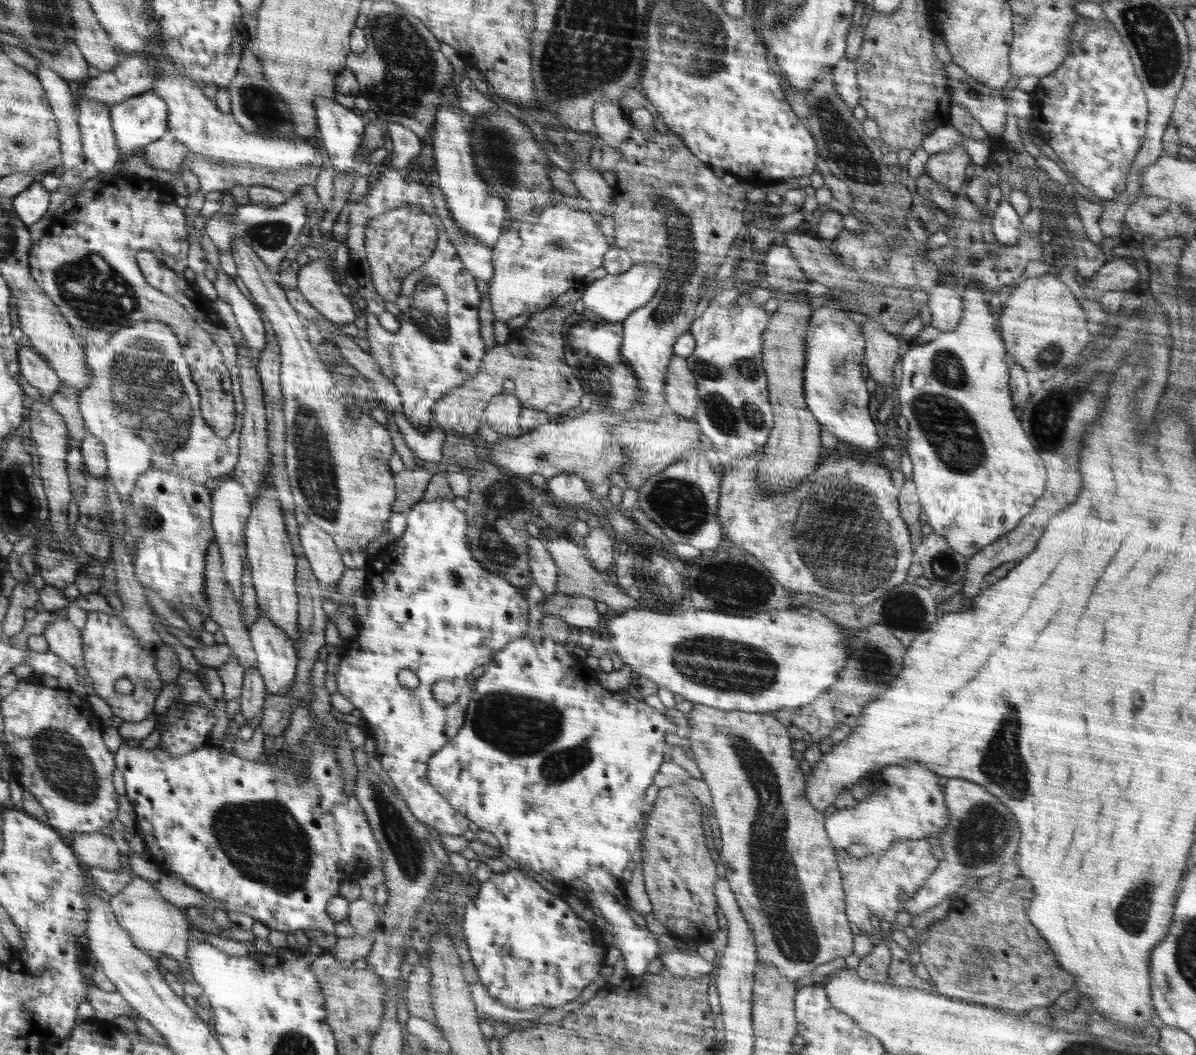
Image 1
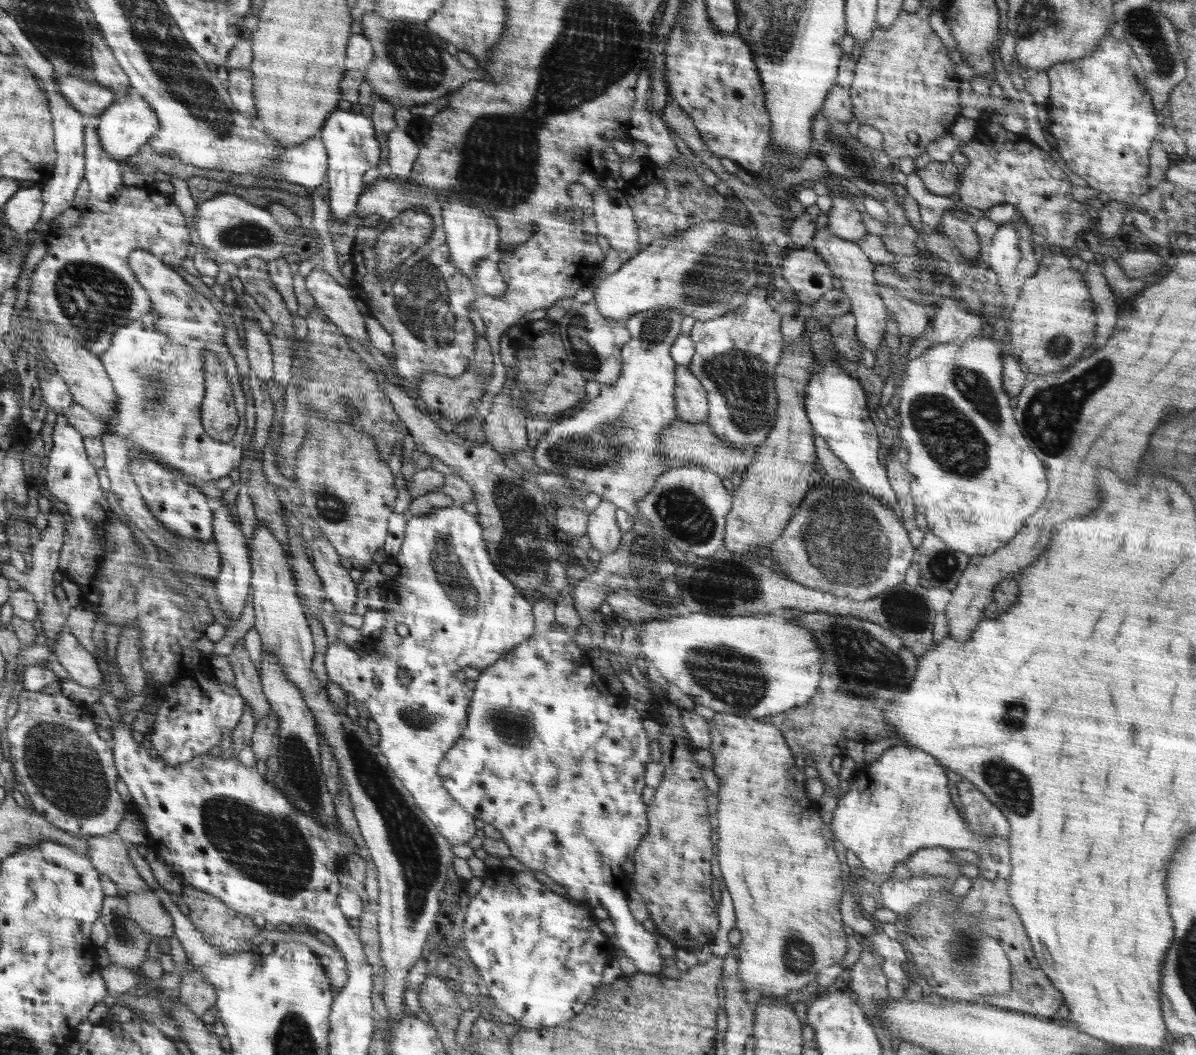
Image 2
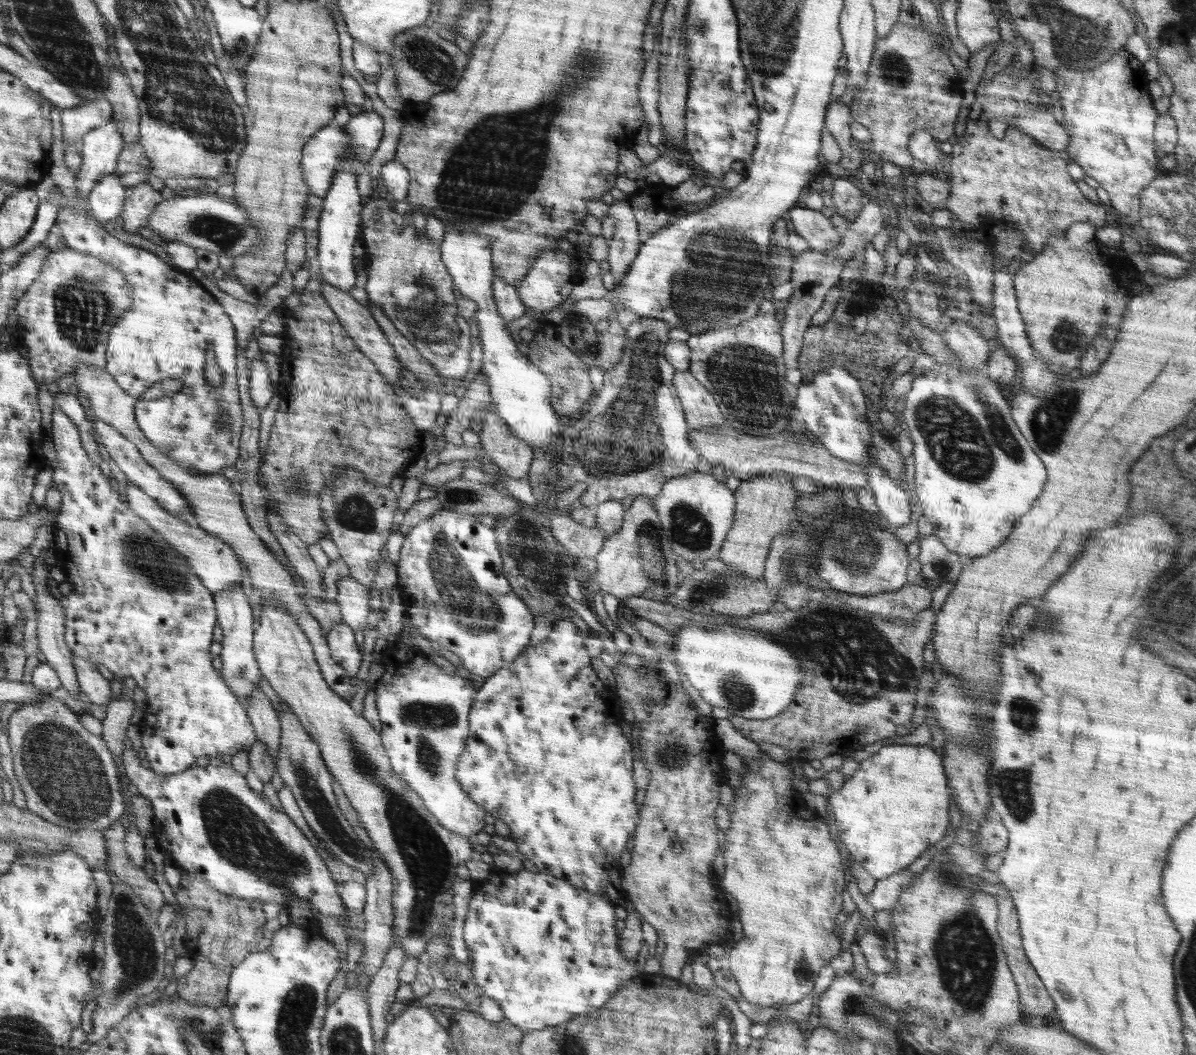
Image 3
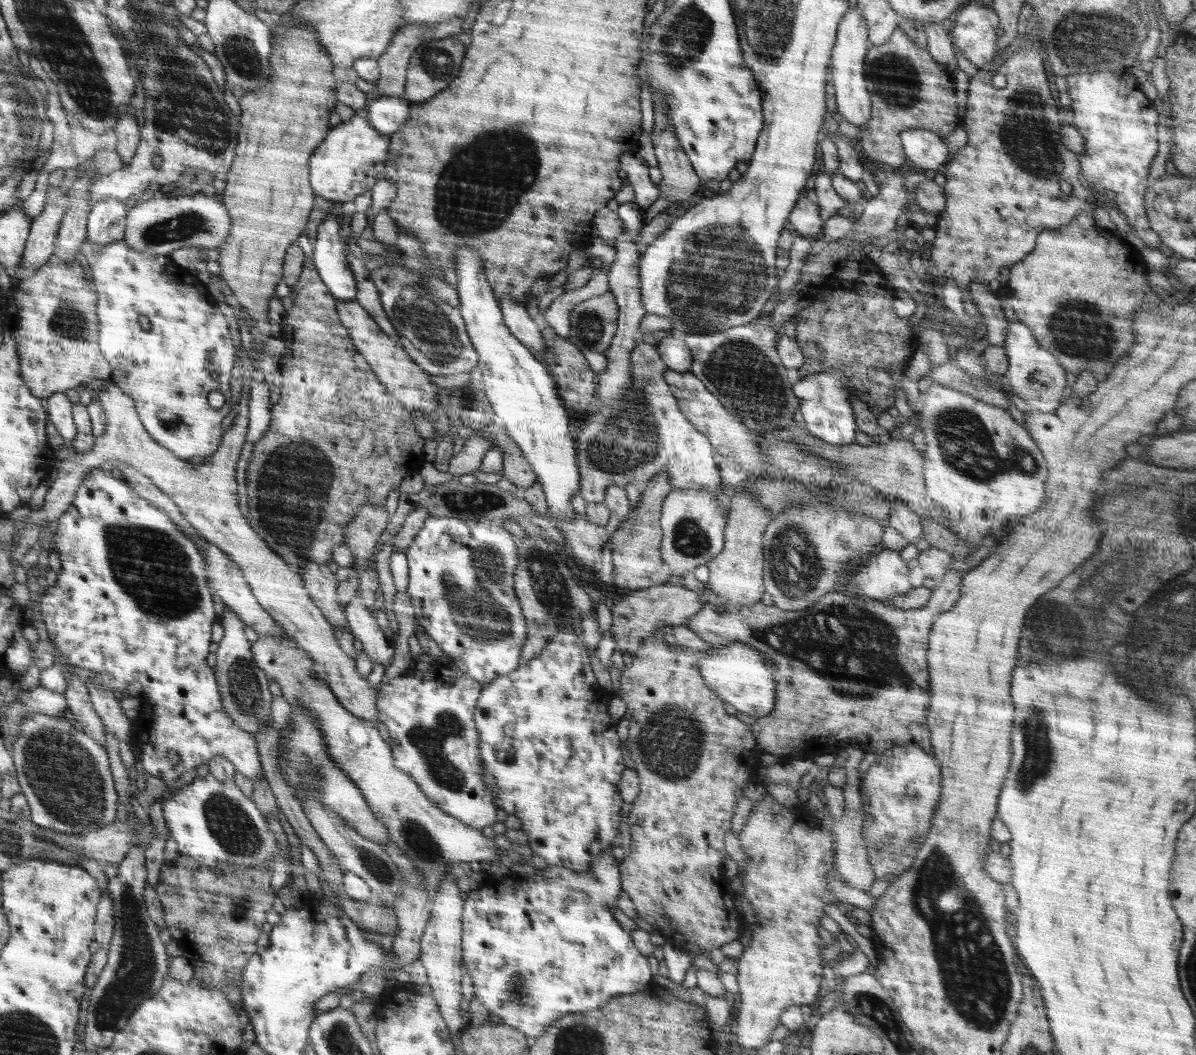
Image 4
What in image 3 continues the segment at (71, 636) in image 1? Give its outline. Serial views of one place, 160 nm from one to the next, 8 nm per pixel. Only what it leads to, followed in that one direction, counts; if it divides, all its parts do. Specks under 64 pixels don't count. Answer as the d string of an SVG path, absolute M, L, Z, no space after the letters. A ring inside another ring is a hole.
M74 657L73 662L80 691L84 693L86 700L90 704L108 706L106 705L108 698L110 698L110 684L108 684L108 680L106 680L106 678L102 678L102 674L98 674L98 672L96 672L96 665L90 664L88 660Z

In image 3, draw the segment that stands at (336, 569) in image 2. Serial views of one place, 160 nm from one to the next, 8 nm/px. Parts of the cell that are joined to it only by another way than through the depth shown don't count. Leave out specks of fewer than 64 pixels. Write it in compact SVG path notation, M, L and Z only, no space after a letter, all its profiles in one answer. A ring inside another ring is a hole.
M350 575L340 578L337 584L336 601L340 605L343 623L348 625L355 633L364 633L368 630L366 617L370 610L368 599L372 590L360 584Z

